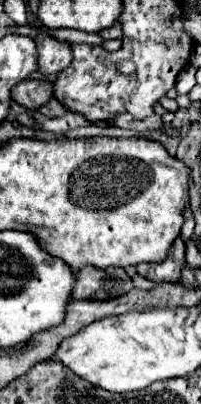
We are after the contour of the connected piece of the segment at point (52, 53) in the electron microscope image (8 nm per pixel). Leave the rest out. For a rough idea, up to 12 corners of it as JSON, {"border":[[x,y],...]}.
{"border":[[49,36],[39,70],[49,76],[73,62],[73,46]]}

